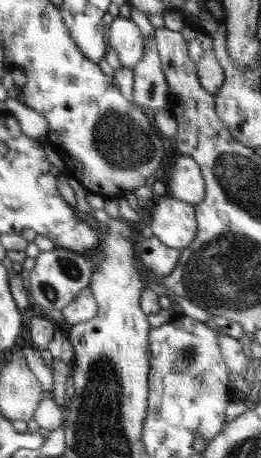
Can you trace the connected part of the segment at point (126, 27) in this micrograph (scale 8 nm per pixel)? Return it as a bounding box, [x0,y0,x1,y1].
[107,17,144,68]

